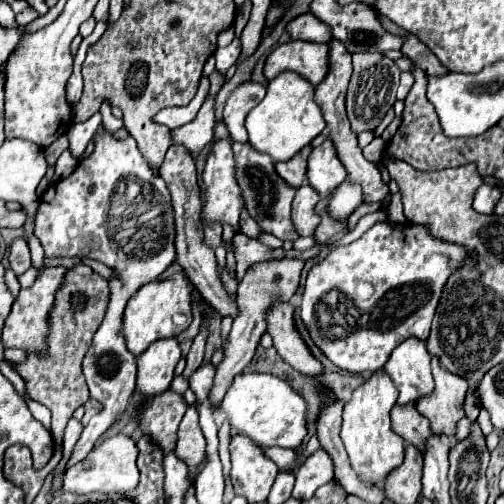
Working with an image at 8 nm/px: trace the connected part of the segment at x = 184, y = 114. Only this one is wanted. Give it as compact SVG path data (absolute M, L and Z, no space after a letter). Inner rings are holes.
M202 78L200 86L198 86L198 92L196 92L194 100L192 100L188 106L180 106L180 108L176 108L176 106L162 108L162 110L160 110L152 120L154 120L154 122L158 122L158 124L168 126L170 130L174 130L174 128L180 128L180 126L188 124L190 120L194 120L194 118L196 118L196 114L198 114L198 110L200 110L200 106L202 106L202 102L204 102L204 98L206 98L208 90L210 90L210 82L208 82L208 78Z

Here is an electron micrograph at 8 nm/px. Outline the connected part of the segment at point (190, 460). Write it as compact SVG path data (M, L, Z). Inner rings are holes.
M188 408L184 414L184 420L180 422L178 446L176 446L174 454L188 466L188 478L190 478L190 482L194 482L198 466L202 464L202 460L206 456L206 440L200 430L200 424L198 424L196 408Z

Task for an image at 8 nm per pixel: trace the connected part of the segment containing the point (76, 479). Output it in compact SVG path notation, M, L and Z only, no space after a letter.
M116 434L102 444L96 444L92 452L78 464L66 470L64 474L64 490L78 492L78 494L88 494L88 492L130 492L132 488L138 486L140 472L136 468L136 458L138 458L138 448L136 440L126 434Z

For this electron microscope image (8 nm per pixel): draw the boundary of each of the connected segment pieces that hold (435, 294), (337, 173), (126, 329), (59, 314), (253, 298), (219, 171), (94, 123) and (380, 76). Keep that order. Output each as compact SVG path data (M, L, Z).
M376 222L362 238L332 250L322 264L308 272L304 284L306 290L300 304L300 318L306 324L314 344L334 366L350 374L372 374L384 368L392 350L406 338L428 338L442 288L448 276L458 270L466 256L468 252L458 244L432 238L428 228L408 224L404 230L398 230L388 222Z
M326 136L324 142L308 156L308 182L316 192L320 192L320 196L326 196L342 184L346 176L348 172L342 166L332 140Z
M176 272L164 280L142 286L126 304L122 334L126 338L126 346L132 354L140 356L154 340L178 336L192 322L192 290L194 284L188 280L186 272Z
M84 264L70 268L68 276L64 276L64 288L56 292L56 304L52 306L52 332L48 332L48 352L44 356L26 352L26 360L22 364L14 364L16 372L24 378L26 396L50 408L52 434L56 444L62 444L66 422L72 418L74 410L84 406L90 398L82 374L82 358L92 344L96 328L100 328L104 320L108 300L110 288L106 278Z
M288 258L288 260L270 260L264 264L254 264L246 270L246 276L242 278L242 282L238 284L238 308L240 314L232 324L232 330L228 334L226 344L222 346L224 358L222 362L216 366L216 376L214 376L214 384L208 392L208 400L210 404L216 408L216 404L220 404L220 400L224 398L224 392L228 392L228 384L232 384L236 374L242 374L242 370L250 364L254 350L260 342L260 336L266 332L266 312L268 306L274 300L290 300L300 284L300 274L304 268L304 260L300 258Z
M232 138L216 140L208 164L204 170L206 204L202 214L212 222L228 222L238 232L240 210L244 208L244 196L236 180L236 160L232 156Z
M94 114L94 116L88 118L86 122L74 124L74 126L68 130L68 140L70 140L68 150L70 150L70 154L72 154L76 160L82 158L82 154L84 154L88 142L92 140L92 134L96 132L96 128L98 128L100 122L102 122L100 114Z
M358 52L354 56L356 68L350 78L348 94L346 94L346 110L348 110L348 120L352 124L352 130L356 134L374 130L386 112L394 106L396 102L396 84L400 80L400 68L396 68L396 62L390 60L388 56L382 54L368 54L368 52Z

